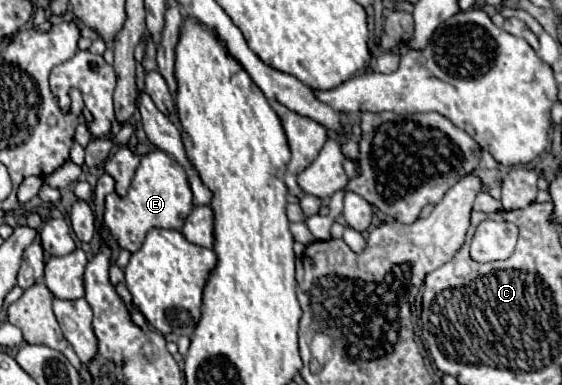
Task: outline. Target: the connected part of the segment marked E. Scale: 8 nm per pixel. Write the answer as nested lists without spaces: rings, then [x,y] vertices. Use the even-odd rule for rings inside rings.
[[[155,149],[149,155],[141,157],[141,163],[135,171],[127,197],[121,199],[117,193],[107,195],[105,223],[113,233],[115,243],[121,249],[137,251],[143,245],[149,229],[153,227],[181,229],[191,209],[193,209],[193,193],[183,167],[165,151]]]

